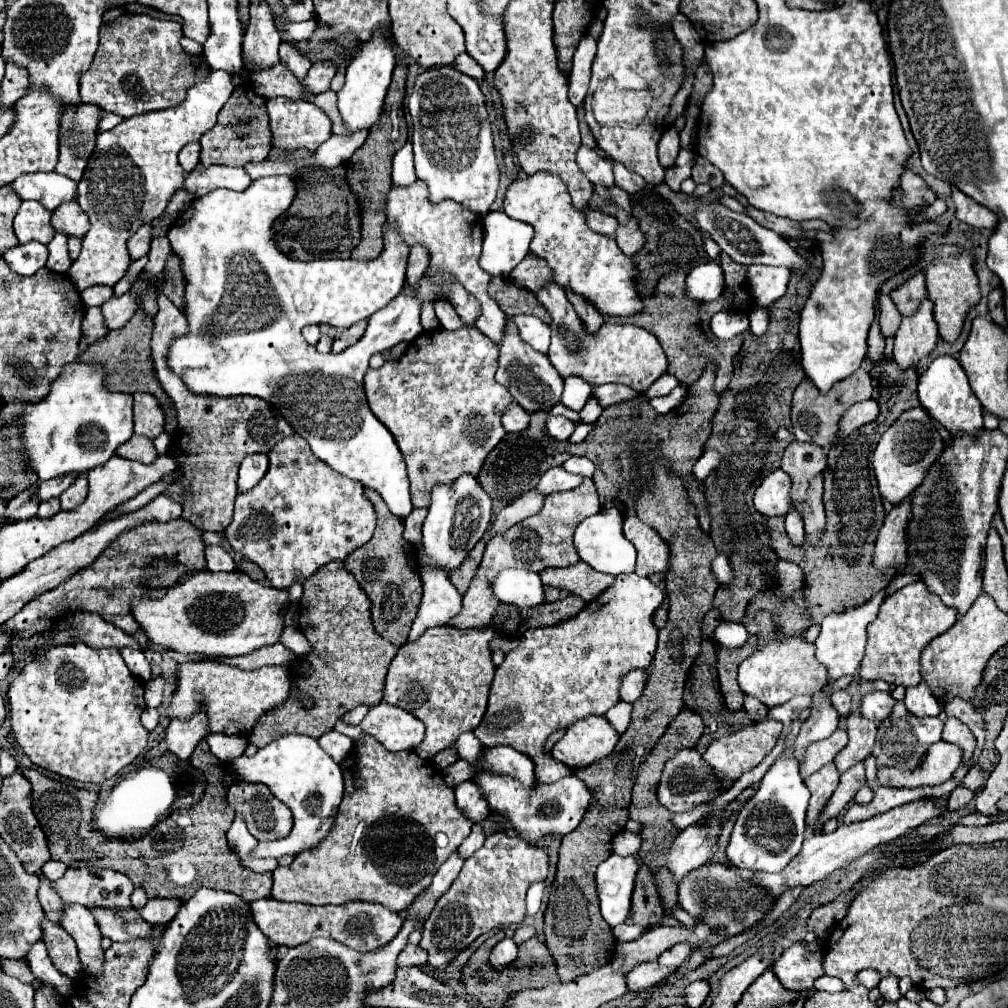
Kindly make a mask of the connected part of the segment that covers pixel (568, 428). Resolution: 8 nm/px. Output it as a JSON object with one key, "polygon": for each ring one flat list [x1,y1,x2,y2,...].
{"polygon":[[550,416,546,428,548,428,548,434,552,438,556,438,556,440,568,440,572,436,576,424,572,420,564,418,564,416]]}

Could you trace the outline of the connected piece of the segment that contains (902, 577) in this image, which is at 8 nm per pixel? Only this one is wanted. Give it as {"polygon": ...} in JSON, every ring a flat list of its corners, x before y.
{"polygon":[[899,574,885,588,886,595,890,596,890,594,893,594,894,592,896,592,896,590,899,590,900,588,904,587,906,584,917,582,919,580,920,580,920,577,918,575,914,576,914,575,910,575,910,574]]}

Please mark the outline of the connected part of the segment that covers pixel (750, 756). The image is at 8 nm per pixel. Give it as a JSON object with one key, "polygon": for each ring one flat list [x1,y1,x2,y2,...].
{"polygon":[[768,718,768,720,762,720,762,722,756,722,754,726,740,728,736,732,728,734,728,736,722,736,722,738,714,740,708,746,708,750,704,752,702,758,716,770,716,774,722,778,722,784,726,788,730,788,746,770,758,766,766,758,766,754,774,748,780,732,782,732,782,724,772,720,772,718]]}

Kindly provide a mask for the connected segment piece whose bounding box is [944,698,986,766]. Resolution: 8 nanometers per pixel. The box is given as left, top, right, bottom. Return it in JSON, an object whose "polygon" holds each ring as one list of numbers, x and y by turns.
{"polygon":[[960,698,948,702,948,704,944,706,944,712,946,712,948,716,954,716,954,718,962,720,962,722,972,730,972,734,976,736,976,750,974,750,974,754,972,754,972,758,970,758,970,762,968,762,968,766,974,766,974,764,978,762,978,758,980,758,980,754,982,754,982,748,984,748,984,742,986,742,986,730,984,730,986,720,976,714,976,708,974,708,970,702,960,700]]}

